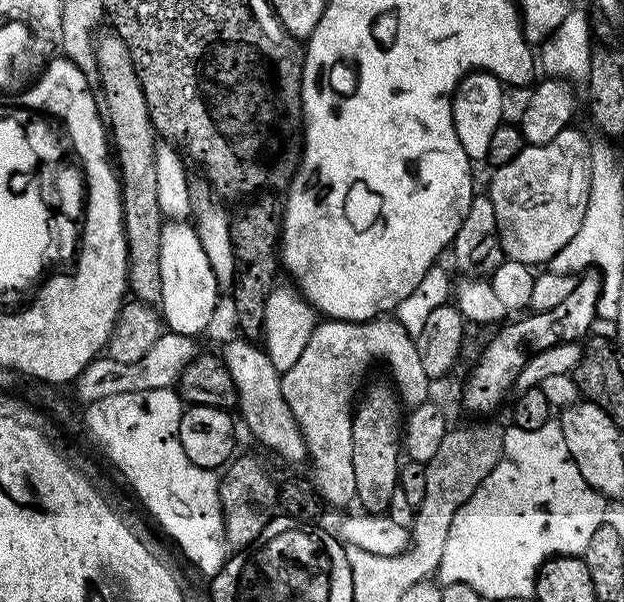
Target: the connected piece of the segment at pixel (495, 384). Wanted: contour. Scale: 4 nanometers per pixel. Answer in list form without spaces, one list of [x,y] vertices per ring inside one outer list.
[[[568,298],[550,310],[534,311],[524,316],[526,317],[512,323],[505,322],[496,329],[499,330],[483,349],[464,383],[462,405],[468,412],[476,413],[475,416],[492,415],[508,391],[510,393],[513,390],[519,371],[532,355],[561,342],[583,340],[596,323],[591,317],[568,317]]]

